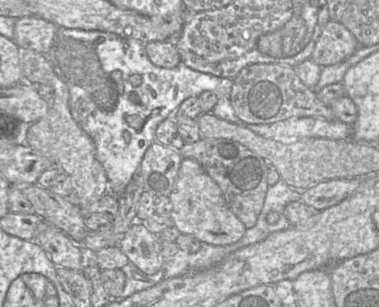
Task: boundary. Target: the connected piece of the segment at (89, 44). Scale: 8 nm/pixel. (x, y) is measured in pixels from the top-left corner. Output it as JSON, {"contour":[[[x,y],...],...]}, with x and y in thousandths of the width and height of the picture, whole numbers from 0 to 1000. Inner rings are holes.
{"contour":[[[153,88],[140,143],[116,179],[132,202],[145,241],[177,280],[185,368],[198,397],[245,456],[253,515],[282,570],[288,625],[306,638],[325,629],[340,593],[364,564],[385,489],[412,459],[409,430],[417,407],[438,384],[456,381],[459,365],[488,322],[507,313],[522,316],[538,296],[559,296],[575,316],[575,329],[554,368],[580,388],[657,420],[704,453],[760,469],[799,450],[929,453],[931,446],[929,407],[894,391],[868,394],[836,378],[768,381],[715,404],[649,401],[623,375],[607,332],[612,254],[586,254],[515,231],[480,202],[451,225],[412,215],[391,189],[380,140],[356,127],[322,124],[301,107]],[[348,241],[367,241],[375,251],[367,280],[351,280],[343,270],[340,248]],[[346,306],[361,309],[364,332],[343,322]]]}

